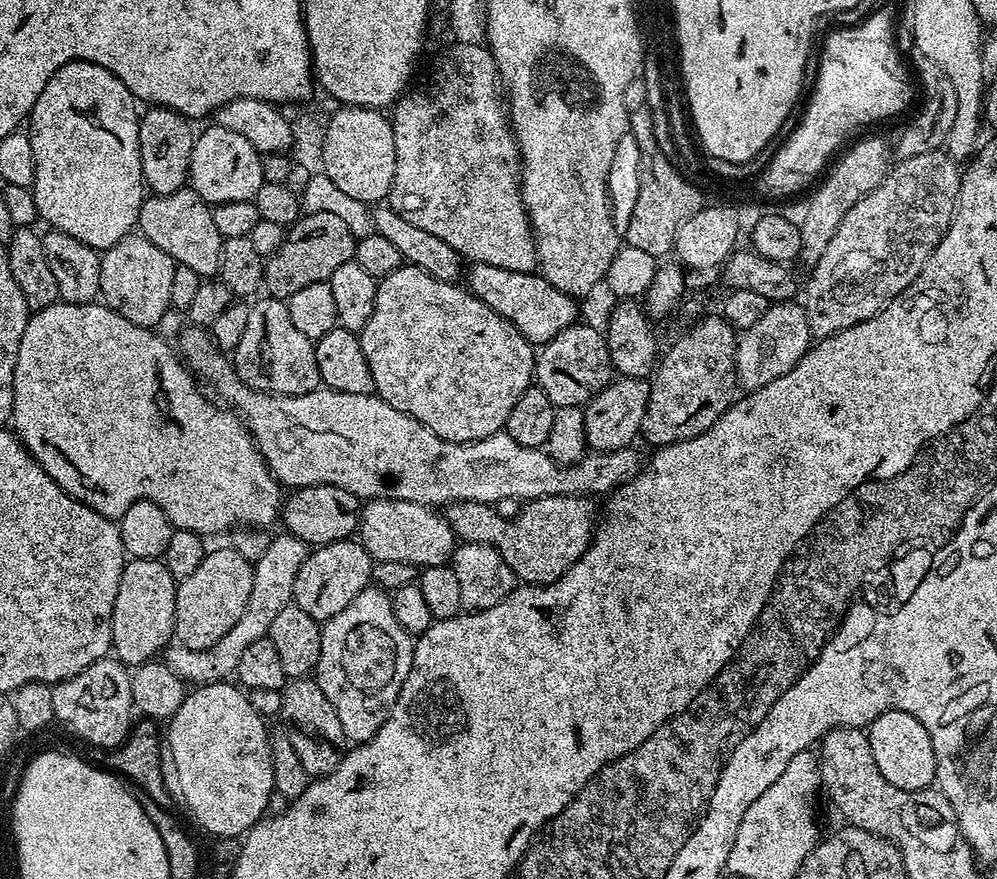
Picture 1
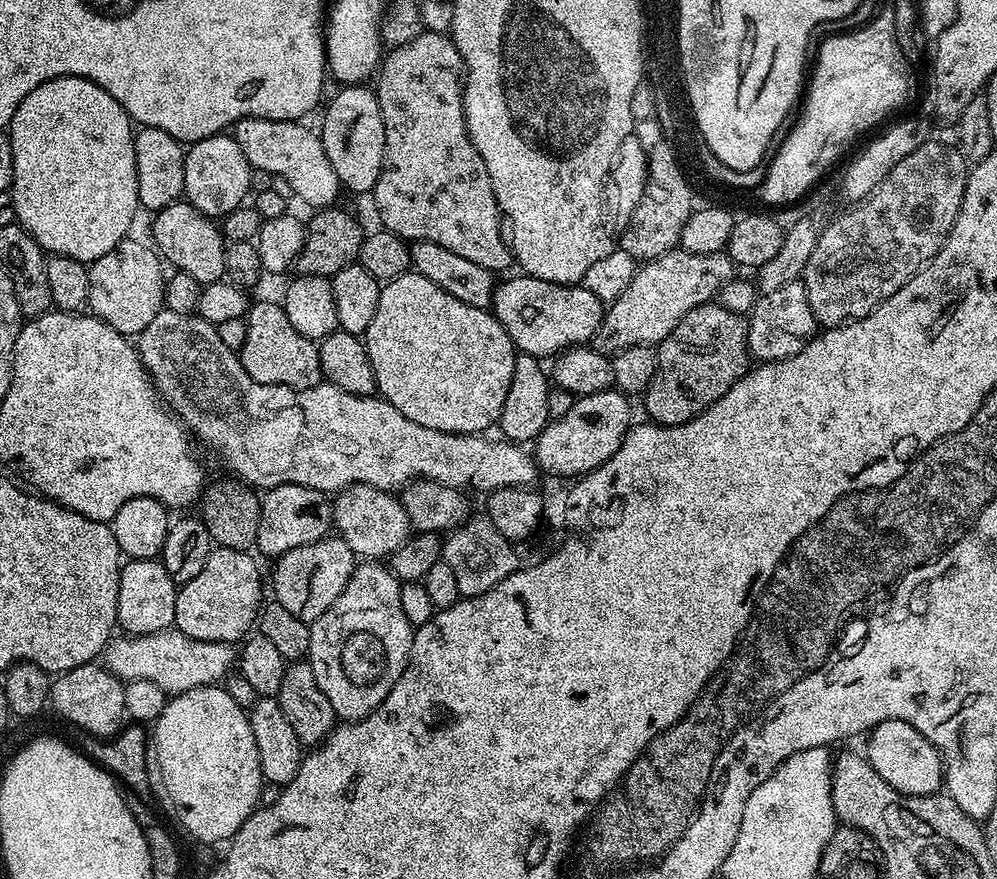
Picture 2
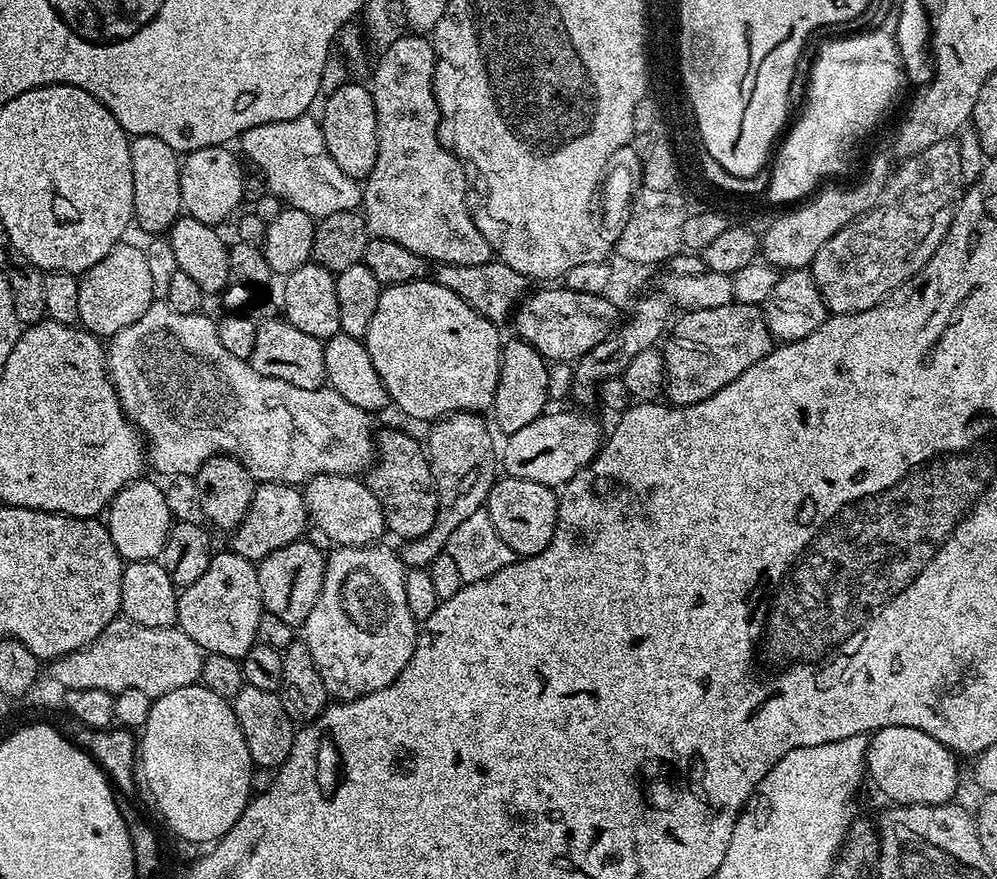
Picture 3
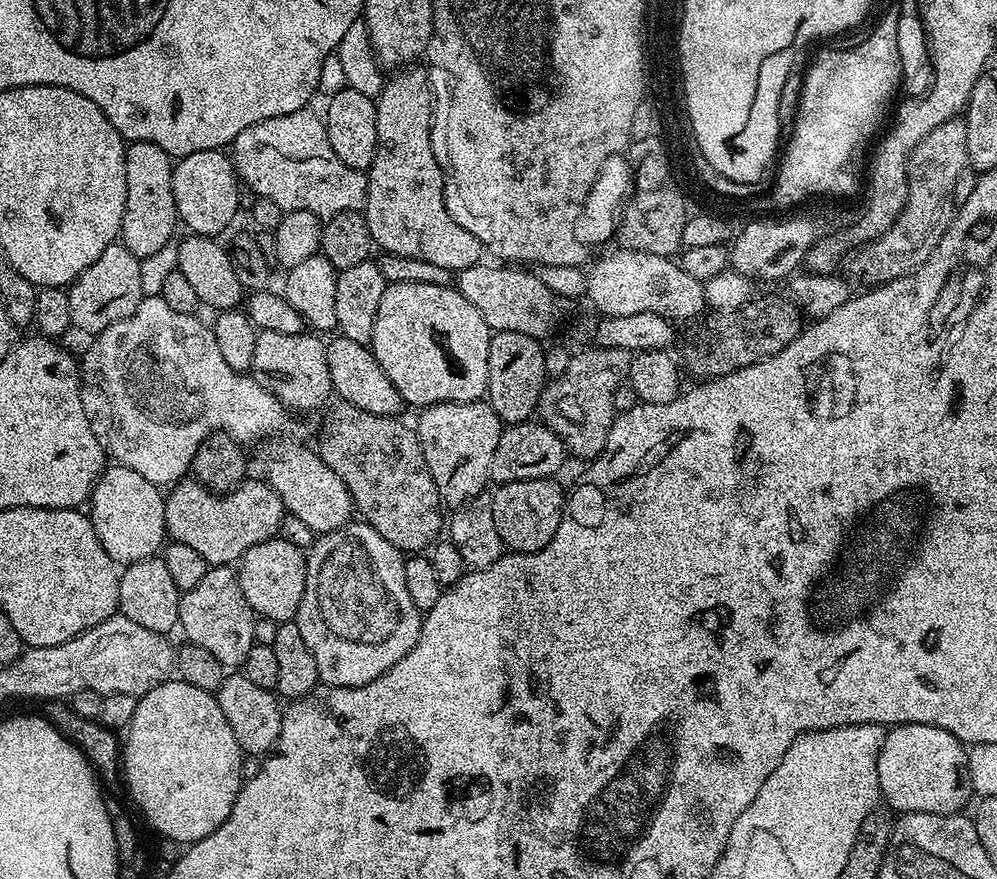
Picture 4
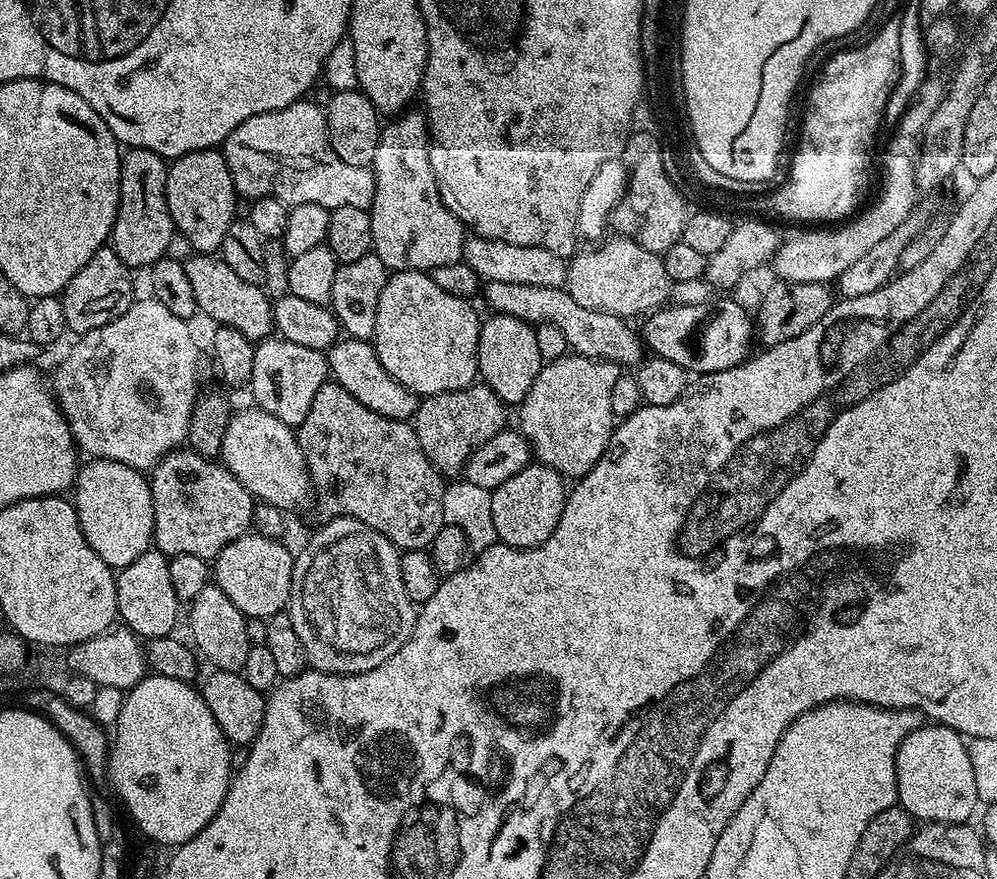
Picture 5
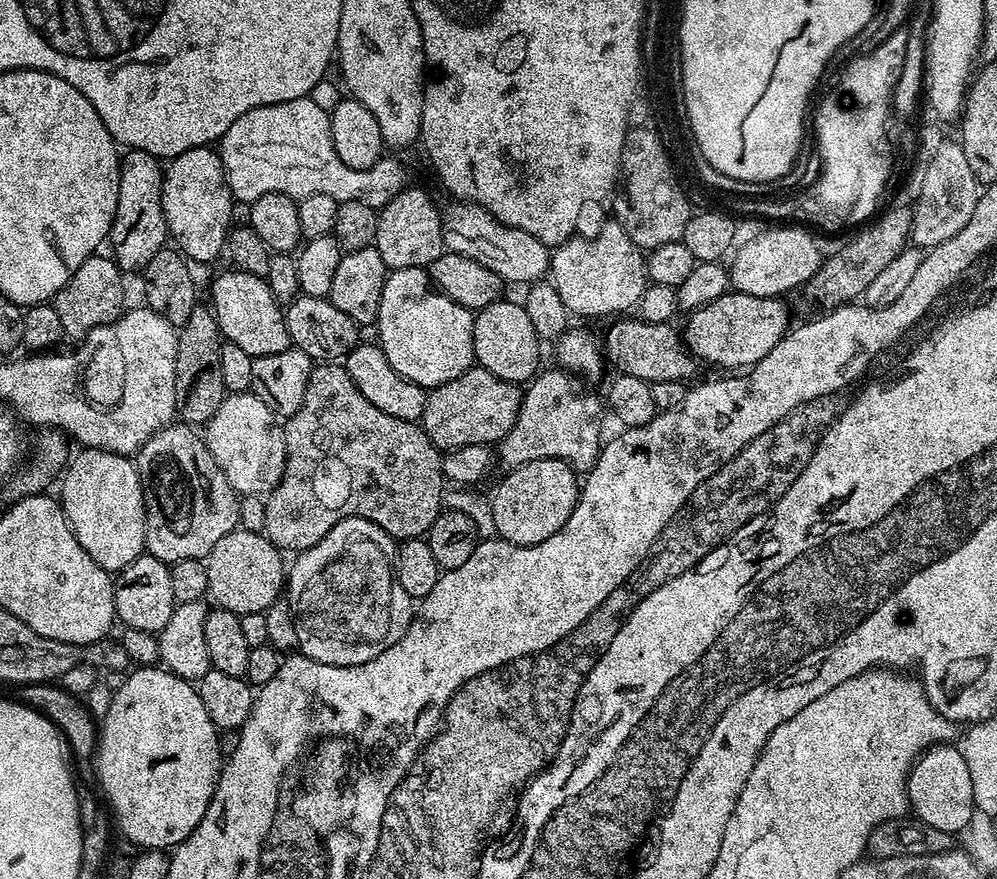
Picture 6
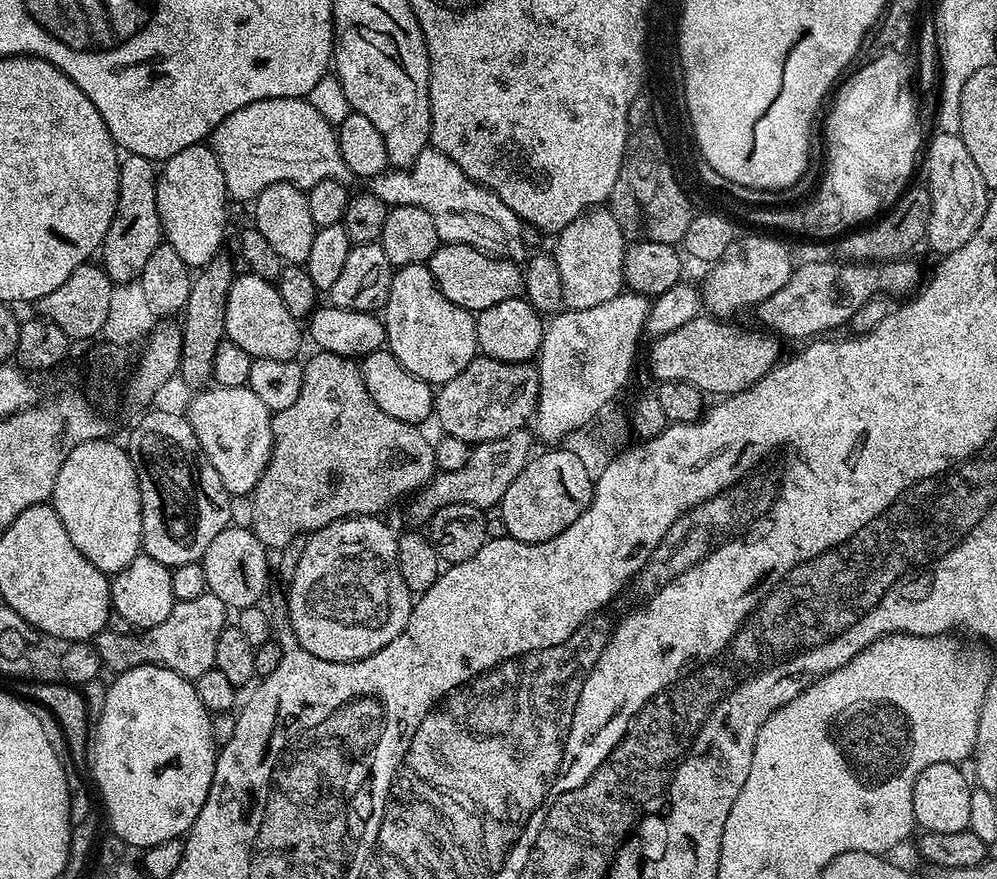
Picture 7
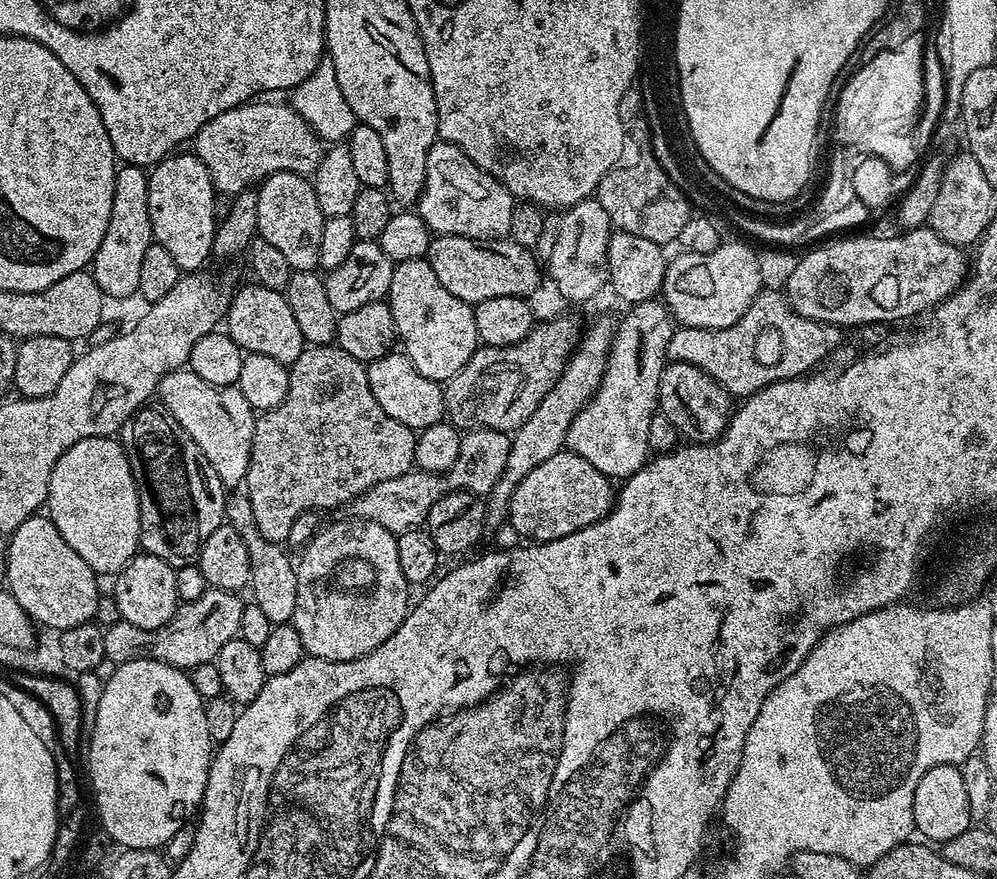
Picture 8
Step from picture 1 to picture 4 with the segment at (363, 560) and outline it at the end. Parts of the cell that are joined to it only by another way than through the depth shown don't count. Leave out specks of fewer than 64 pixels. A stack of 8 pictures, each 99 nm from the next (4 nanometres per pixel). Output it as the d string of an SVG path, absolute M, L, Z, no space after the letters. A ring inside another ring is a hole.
M273 538L250 546L238 562L238 575L242 594L250 602L257 617L265 616L277 622L295 621L296 611L302 602L302 590L306 586L306 552L292 540Z

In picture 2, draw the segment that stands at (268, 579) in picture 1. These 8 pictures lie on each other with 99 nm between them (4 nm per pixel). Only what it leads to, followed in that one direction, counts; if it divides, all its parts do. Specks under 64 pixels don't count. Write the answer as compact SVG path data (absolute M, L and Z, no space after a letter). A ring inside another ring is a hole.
M175 627L166 628L163 632L146 634L145 636L113 635L112 639L108 642L107 648L102 653L104 667L108 671L113 672L119 680L125 682L130 680L154 682L154 686L162 686L162 690L166 694L175 694L185 692L186 690L194 690L195 688L219 685L233 671L237 660L238 652L232 644L195 640L186 634L176 631Z

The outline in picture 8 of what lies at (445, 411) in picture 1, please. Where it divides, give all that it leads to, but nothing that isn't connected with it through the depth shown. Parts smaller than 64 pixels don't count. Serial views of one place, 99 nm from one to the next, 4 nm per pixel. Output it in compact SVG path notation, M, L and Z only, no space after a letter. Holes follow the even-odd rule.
M427 258L407 260L393 267L386 303L394 314L399 347L426 378L450 381L470 362L478 347L473 305L454 298L438 282Z

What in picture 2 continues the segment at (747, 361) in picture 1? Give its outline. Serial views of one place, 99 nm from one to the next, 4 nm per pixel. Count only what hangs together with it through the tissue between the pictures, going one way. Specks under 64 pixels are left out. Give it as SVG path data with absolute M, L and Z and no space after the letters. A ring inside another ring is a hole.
M800 282L787 284L773 292L763 293L757 299L747 321L748 350L760 362L785 360L791 356L797 356L818 332L816 319L810 310L808 291Z

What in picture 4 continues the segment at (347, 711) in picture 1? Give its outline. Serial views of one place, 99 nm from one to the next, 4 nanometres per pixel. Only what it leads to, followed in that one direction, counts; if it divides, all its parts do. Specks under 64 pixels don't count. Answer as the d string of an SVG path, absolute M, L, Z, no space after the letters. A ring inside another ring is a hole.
M349 522L343 528L323 533L317 540L320 541L312 549L309 547L306 552L306 586L302 590L302 602L298 606L294 622L298 630L302 630L302 639L306 641L306 646L310 646L310 654L314 654L314 662L318 666L321 681L329 688L357 688L386 674L386 670L390 670L394 662L401 660L413 648L418 642L422 613L416 609L414 602L410 602L410 594L406 591L405 557L394 546L390 546L390 542L386 542L386 538L378 534L378 530L363 522Z

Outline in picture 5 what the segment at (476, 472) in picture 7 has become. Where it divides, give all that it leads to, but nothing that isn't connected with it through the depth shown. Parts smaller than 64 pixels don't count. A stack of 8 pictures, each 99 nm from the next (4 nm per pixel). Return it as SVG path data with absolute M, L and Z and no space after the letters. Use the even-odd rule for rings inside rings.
M575 354L549 360L541 367L534 386L518 406L518 431L528 440L539 463L565 478L582 477L596 465L618 423L610 406L610 390L621 374L621 365Z

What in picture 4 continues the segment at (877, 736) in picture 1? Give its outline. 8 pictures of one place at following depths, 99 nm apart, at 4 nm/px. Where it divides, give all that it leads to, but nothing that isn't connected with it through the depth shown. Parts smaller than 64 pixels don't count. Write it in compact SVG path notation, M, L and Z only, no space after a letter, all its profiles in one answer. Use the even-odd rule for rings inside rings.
M898 724L887 729L878 754L878 782L883 803L897 813L960 814L974 796L966 745L954 734L925 724Z

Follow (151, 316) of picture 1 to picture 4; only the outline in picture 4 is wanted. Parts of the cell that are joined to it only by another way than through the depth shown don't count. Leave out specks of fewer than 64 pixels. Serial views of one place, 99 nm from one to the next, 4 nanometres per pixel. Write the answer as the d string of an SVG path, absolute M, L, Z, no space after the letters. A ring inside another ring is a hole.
M123 242L106 246L106 250L102 250L102 254L98 254L98 258L90 262L90 266L86 266L86 270L82 270L82 274L78 274L78 278L67 285L72 328L99 334L114 326L114 322L122 322L122 318L134 314L145 297L139 269L141 261L141 257L130 254Z

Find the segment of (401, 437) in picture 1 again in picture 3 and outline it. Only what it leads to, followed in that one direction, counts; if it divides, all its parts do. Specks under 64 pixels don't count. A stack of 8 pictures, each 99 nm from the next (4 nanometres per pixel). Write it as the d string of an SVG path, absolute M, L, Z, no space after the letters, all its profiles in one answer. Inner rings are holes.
M154 302L150 306L150 310L146 310L146 314L142 314L142 318L138 318L138 322L134 322L134 326L126 326L126 330L118 330L118 334L107 341L108 376L112 380L116 397L125 416L146 441L146 460L151 471L153 468L154 471L161 472L164 476L192 478L210 458L233 456L235 460L242 462L242 466L246 466L246 470L257 482L303 486L313 476L322 474L356 476L372 467L374 463L374 427L372 428L373 417L369 413L358 410L358 406L346 402L346 398L342 398L342 394L338 394L333 388L325 386L314 390L302 390L302 386L290 386L290 382L282 382L282 378L266 378L266 374L258 374L258 370L254 370L252 363L242 358L234 358L234 354L229 354L222 347L216 329L216 320L204 315L200 312L178 314L178 310L174 310L166 302Z

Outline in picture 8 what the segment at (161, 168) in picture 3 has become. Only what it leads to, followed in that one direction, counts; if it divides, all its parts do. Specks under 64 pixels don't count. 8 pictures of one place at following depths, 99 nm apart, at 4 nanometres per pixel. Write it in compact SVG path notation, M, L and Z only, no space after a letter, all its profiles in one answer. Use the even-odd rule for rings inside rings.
M121 163L114 178L114 206L110 210L110 226L106 226L106 238L102 238L102 246L98 246L90 265L91 274L105 296L126 298L139 293L142 258L153 243L148 172L141 165Z

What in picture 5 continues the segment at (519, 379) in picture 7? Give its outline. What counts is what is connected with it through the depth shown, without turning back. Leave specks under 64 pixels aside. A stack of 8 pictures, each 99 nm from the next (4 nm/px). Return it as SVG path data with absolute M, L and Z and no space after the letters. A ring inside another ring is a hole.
M483 382L468 388L423 397L414 417L416 437L430 462L445 477L452 478L463 473L470 453L482 442L490 442L494 434L504 431L506 406Z

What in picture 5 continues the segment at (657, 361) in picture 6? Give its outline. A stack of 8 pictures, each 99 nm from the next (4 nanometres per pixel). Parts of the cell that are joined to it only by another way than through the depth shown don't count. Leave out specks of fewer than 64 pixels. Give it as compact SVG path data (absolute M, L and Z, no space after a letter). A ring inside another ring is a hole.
M490 280L483 285L482 296L488 299L493 313L501 312L507 316L522 318L533 326L543 323L558 326L558 330L566 334L568 347L575 355L591 360L609 360L621 366L636 366L645 359L641 333L637 329L635 332L625 317L598 310L586 310L586 306L578 306L578 302L574 302L574 298L570 298L570 294L564 288L518 286L510 282Z

